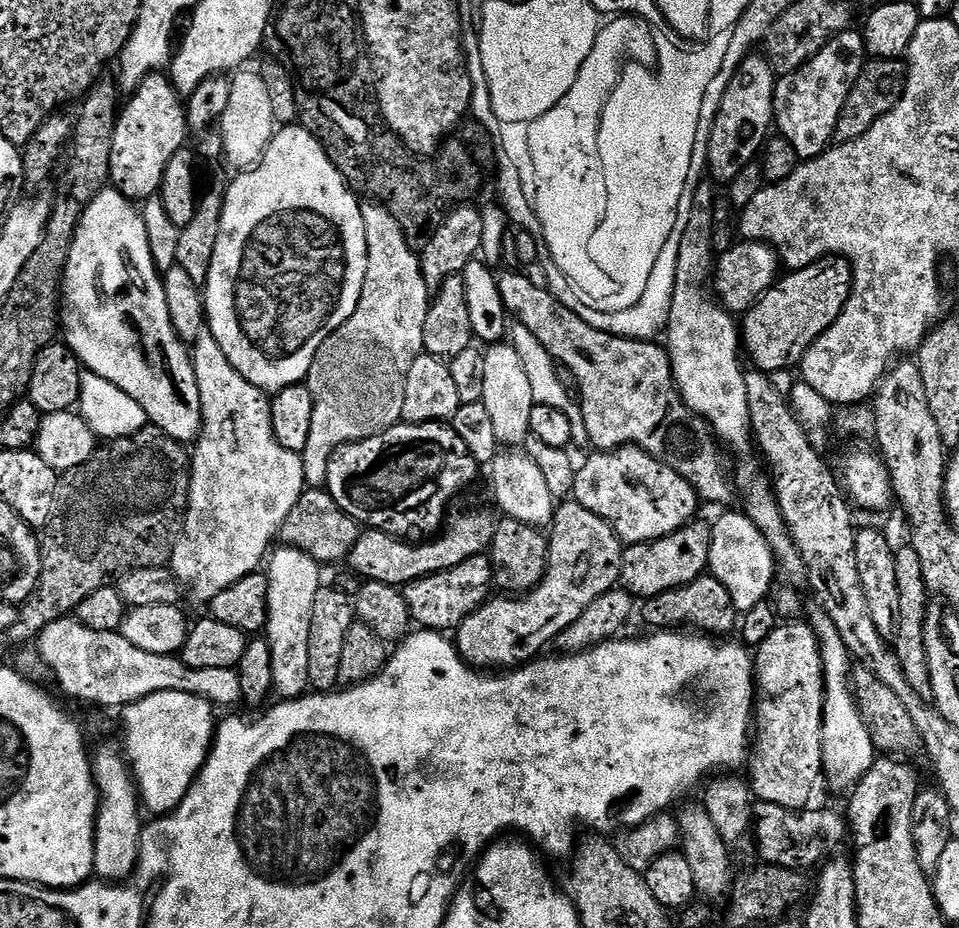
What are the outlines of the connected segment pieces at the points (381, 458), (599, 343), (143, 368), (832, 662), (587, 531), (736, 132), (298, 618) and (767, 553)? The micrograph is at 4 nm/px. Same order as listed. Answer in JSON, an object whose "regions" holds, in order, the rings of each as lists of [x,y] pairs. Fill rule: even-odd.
{"regions":[[[[401,422],[382,434],[371,436],[370,438],[360,441],[359,444],[347,444],[339,448],[338,451],[332,455],[328,463],[328,483],[326,490],[334,498],[334,502],[338,502],[338,506],[346,514],[350,514],[350,518],[354,518],[357,524],[367,526],[368,528],[377,528],[379,532],[385,532],[388,536],[394,536],[398,540],[420,542],[441,531],[442,525],[446,520],[446,513],[449,511],[448,503],[450,503],[467,484],[475,482],[476,471],[478,471],[477,462],[470,454],[470,450],[466,450],[466,442],[462,442],[462,438],[458,438],[458,434],[447,423],[406,424]]],[[[520,270],[501,271],[498,293],[507,315],[526,326],[555,363],[572,375],[580,391],[578,405],[591,447],[597,452],[612,452],[615,448],[629,446],[641,448],[658,462],[670,466],[670,470],[682,474],[701,501],[726,503],[732,496],[732,488],[734,492],[734,484],[728,481],[728,472],[720,457],[721,445],[711,426],[684,405],[672,377],[667,347],[651,340],[616,337],[587,325],[576,308],[567,308],[543,283],[535,284],[522,273]]],[[[111,186],[84,206],[80,225],[70,246],[70,258],[64,267],[62,340],[87,371],[106,378],[106,382],[130,394],[130,398],[142,406],[149,421],[164,435],[181,442],[192,442],[199,437],[202,422],[192,354],[189,345],[178,338],[170,322],[170,306],[166,306],[164,282],[151,256],[146,226],[141,213],[132,208],[135,207],[128,199]]],[[[822,610],[810,617],[816,640],[820,643],[820,657],[824,667],[824,725],[822,726],[822,754],[824,755],[823,775],[836,788],[851,790],[864,775],[866,770],[878,758],[876,747],[856,709],[856,700],[852,696],[850,677],[854,661],[848,655],[846,646],[830,618]]],[[[564,502],[557,507],[556,516],[550,525],[548,536],[548,565],[539,584],[531,592],[525,592],[519,598],[515,595],[496,594],[484,601],[474,614],[470,614],[455,629],[454,643],[465,664],[477,670],[511,670],[519,668],[539,657],[547,644],[551,645],[556,637],[575,622],[578,614],[602,594],[620,584],[620,567],[624,557],[624,548],[616,531],[598,514],[586,510],[586,506],[575,502]]],[[[750,54],[730,78],[722,97],[717,117],[710,130],[707,175],[713,181],[721,180],[728,186],[739,171],[761,155],[762,149],[774,128],[772,103],[777,74],[762,54]],[[769,131],[769,132],[768,132]],[[716,179],[716,180],[715,180]]],[[[287,546],[277,547],[271,553],[267,564],[266,575],[270,594],[266,639],[273,662],[273,689],[277,697],[284,700],[298,700],[310,688],[308,683],[310,622],[314,614],[314,598],[322,587],[320,580],[322,568],[314,558],[310,558],[302,550]]],[[[737,510],[722,513],[712,524],[707,571],[730,590],[737,613],[743,614],[758,606],[758,602],[769,599],[774,588],[772,579],[778,576],[778,565],[762,533],[743,511]]]]}

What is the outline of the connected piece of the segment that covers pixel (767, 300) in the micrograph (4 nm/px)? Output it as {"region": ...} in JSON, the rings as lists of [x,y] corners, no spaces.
{"region":[[[843,258],[817,260],[813,267],[797,268],[787,275],[785,280],[784,277],[777,279],[770,291],[742,316],[742,348],[747,359],[748,356],[752,359],[751,367],[757,372],[771,374],[787,369],[789,365],[799,365],[808,347],[835,322],[838,314],[842,314],[844,303],[852,292],[852,265]]]}

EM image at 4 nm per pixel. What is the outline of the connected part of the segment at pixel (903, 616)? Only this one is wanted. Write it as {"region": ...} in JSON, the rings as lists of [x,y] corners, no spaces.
{"region":[[[907,546],[895,551],[894,578],[898,581],[898,622],[894,637],[894,651],[902,666],[902,674],[906,674],[906,682],[919,694],[931,697],[930,668],[927,666],[924,631],[926,630],[927,614],[930,607],[930,593],[922,574],[922,561],[918,554]]]}

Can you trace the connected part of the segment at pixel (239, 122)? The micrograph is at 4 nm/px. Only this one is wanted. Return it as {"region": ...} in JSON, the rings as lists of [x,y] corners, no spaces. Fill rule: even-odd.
{"region":[[[237,71],[230,80],[228,105],[218,122],[222,134],[222,146],[227,162],[239,171],[247,171],[259,164],[268,144],[276,133],[270,97],[267,96],[266,84],[257,71]]]}

